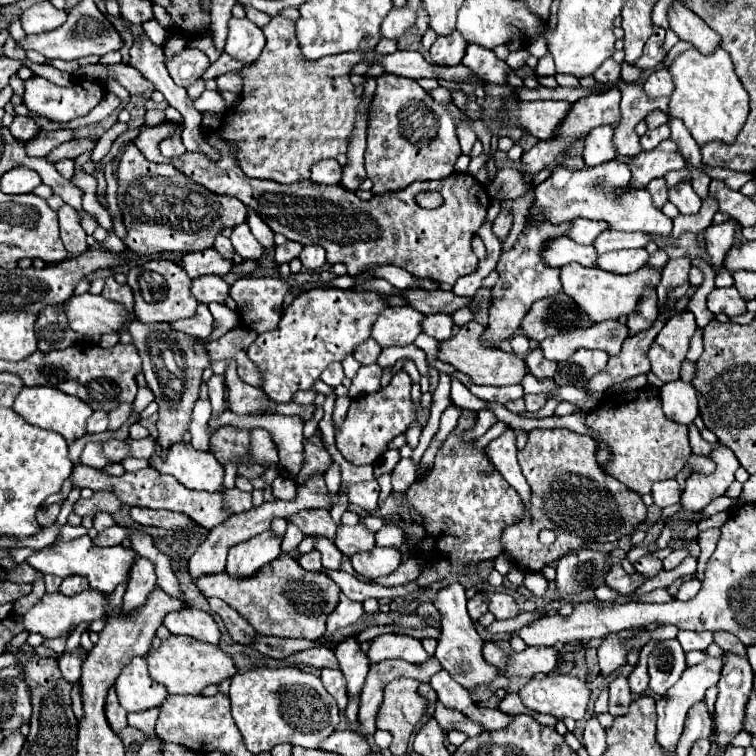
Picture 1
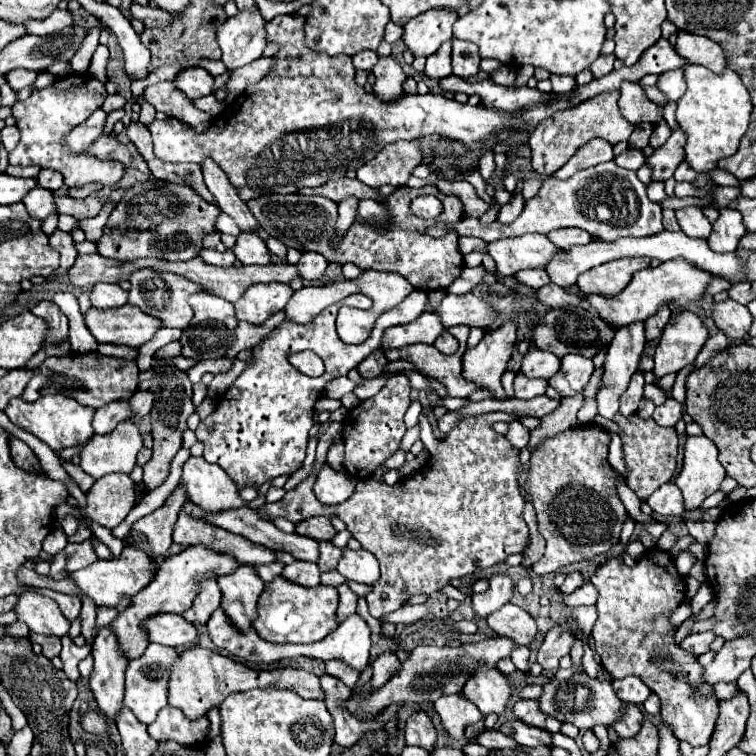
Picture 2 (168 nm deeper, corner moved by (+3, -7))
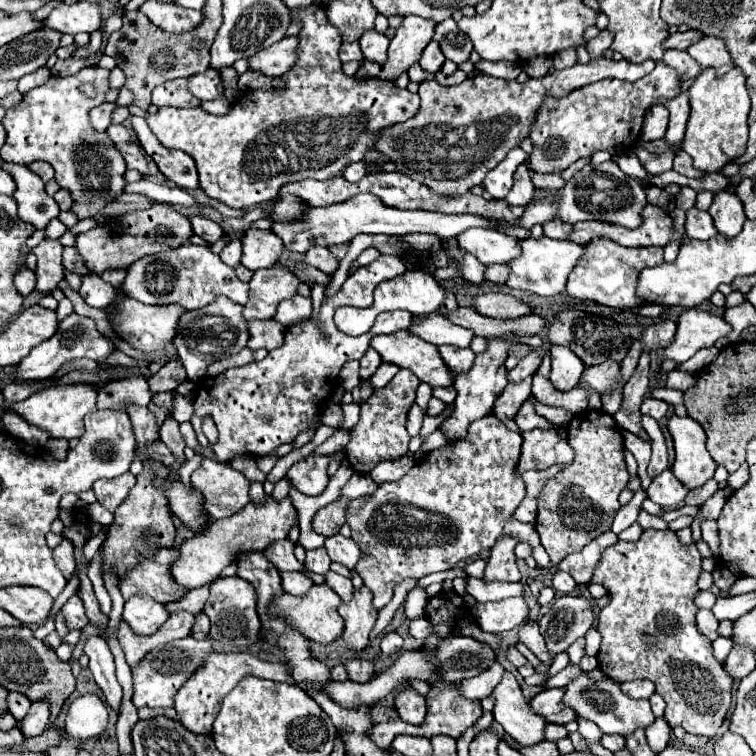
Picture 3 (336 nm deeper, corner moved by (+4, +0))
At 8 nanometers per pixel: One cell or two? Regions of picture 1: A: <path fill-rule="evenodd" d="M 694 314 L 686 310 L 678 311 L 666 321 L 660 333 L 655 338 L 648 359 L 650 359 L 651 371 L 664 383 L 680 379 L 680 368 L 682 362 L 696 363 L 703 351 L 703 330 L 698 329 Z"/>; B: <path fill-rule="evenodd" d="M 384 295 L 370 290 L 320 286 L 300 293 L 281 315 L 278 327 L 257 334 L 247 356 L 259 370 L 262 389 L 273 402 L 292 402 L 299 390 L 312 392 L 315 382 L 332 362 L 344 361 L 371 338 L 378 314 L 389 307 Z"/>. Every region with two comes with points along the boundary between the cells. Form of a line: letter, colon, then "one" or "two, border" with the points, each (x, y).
A: two, border (697, 328), (690, 339), (685, 360)
B: one

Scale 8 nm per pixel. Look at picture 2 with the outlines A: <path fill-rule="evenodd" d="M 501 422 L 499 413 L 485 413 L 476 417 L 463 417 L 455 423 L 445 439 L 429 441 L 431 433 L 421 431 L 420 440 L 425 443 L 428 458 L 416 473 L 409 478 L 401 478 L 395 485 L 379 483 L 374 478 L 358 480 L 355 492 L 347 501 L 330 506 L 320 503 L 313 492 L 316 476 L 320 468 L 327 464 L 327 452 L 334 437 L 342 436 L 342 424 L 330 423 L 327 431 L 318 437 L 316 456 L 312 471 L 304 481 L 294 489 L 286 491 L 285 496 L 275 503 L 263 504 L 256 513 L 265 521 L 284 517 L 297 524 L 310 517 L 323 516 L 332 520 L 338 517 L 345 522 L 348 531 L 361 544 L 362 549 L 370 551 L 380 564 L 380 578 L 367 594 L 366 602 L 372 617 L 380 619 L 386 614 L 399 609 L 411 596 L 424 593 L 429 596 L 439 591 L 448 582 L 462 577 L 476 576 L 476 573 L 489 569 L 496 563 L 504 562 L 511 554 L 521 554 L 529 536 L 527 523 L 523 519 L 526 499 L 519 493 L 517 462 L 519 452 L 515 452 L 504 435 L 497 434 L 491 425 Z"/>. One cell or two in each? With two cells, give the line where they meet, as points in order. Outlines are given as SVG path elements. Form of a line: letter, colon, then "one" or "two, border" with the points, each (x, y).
A: one

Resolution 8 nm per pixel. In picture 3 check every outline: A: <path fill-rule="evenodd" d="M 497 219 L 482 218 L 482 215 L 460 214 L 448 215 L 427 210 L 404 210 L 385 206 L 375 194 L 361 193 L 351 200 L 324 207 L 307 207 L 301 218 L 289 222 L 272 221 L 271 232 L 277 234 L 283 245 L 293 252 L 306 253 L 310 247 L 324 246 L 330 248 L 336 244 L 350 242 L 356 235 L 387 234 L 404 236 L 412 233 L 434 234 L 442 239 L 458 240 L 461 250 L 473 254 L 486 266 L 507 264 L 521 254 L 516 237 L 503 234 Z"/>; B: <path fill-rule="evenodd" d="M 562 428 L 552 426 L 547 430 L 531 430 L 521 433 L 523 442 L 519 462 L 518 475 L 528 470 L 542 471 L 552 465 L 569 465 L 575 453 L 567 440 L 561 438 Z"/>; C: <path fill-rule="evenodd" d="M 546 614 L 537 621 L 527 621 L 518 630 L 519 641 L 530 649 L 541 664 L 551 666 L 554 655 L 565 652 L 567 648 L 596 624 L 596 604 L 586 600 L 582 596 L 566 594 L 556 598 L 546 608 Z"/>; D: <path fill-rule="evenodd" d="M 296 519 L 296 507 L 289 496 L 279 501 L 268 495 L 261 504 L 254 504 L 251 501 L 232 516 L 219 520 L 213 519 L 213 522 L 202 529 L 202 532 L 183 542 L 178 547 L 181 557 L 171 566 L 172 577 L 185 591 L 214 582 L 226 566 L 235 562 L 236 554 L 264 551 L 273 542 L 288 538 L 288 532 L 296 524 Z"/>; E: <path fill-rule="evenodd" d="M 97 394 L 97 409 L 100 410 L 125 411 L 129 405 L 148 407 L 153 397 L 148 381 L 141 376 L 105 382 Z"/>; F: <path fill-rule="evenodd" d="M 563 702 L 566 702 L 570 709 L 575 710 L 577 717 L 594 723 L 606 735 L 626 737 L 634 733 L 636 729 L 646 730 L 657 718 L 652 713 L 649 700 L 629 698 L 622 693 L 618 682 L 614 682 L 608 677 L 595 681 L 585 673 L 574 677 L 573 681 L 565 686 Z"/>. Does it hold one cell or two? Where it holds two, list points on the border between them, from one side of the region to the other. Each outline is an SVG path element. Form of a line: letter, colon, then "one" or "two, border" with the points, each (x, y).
A: two, border (499, 228), (472, 226), (464, 229), (456, 237)
B: one
C: two, border (537, 621), (538, 630), (544, 639), (546, 648), (553, 655)
D: one
E: one
F: one

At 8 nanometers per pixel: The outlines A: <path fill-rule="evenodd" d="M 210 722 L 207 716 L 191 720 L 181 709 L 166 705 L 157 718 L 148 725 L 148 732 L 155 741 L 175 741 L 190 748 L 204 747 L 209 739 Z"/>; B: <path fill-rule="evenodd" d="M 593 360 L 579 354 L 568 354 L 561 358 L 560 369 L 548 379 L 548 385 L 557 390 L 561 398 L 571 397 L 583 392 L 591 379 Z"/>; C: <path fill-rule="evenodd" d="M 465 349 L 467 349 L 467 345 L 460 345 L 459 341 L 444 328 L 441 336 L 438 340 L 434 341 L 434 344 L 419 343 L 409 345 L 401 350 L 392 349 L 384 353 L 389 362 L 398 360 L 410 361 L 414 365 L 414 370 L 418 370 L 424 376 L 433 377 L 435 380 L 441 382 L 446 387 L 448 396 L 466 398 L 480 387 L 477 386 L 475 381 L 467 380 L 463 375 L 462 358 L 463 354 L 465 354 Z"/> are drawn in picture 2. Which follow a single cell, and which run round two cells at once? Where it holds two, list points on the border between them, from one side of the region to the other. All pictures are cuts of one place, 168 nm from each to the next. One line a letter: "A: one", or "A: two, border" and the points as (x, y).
A: one
B: one
C: two, border (434, 344), (436, 348), (445, 353), (452, 353), (459, 344)

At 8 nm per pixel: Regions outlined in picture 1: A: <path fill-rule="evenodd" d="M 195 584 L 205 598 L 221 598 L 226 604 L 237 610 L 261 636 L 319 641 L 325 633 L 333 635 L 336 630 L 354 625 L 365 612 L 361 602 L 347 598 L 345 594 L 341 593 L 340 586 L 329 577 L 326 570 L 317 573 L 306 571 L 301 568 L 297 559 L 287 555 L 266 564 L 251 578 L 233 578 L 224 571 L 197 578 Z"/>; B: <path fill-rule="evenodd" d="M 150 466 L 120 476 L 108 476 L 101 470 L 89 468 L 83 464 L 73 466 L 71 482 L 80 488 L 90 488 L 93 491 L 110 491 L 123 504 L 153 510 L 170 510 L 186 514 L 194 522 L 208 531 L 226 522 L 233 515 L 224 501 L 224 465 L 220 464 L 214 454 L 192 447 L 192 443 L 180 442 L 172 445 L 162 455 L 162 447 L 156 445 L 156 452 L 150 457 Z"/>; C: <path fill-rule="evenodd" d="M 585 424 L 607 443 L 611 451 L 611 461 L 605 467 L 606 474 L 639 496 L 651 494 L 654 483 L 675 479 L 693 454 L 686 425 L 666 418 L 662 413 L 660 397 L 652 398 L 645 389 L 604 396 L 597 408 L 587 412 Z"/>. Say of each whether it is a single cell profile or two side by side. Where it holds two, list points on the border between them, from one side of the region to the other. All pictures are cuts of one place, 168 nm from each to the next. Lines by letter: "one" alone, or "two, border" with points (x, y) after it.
A: two, border (341, 593), (337, 603), (326, 618), (326, 632)
B: two, border (150, 466), (155, 467), (161, 473), (173, 475), (183, 485), (191, 489), (219, 492)
C: one

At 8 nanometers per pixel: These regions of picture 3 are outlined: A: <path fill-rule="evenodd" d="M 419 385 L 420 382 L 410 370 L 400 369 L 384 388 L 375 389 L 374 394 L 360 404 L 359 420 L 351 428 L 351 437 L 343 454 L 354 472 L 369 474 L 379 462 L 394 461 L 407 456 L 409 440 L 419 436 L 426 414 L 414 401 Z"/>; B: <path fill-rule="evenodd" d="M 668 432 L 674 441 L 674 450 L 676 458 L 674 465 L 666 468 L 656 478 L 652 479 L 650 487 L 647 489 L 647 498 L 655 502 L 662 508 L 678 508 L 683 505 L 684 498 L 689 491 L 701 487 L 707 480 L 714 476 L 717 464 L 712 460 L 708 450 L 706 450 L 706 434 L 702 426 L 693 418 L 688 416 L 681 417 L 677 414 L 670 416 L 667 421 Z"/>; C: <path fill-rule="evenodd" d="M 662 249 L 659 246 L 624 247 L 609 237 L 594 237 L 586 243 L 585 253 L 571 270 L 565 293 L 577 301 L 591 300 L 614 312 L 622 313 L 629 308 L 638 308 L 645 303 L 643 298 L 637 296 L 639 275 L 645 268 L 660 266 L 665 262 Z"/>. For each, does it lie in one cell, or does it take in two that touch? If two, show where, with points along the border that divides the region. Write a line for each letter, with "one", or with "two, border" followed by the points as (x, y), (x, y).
A: two, border (415, 402), (407, 410), (405, 418), (405, 430), (411, 437)
B: two, border (671, 469), (673, 475), (689, 490)
C: one

